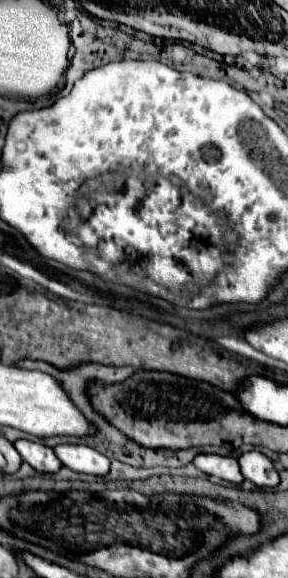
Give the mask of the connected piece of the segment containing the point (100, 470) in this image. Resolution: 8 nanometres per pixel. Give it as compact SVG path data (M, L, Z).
M59 444L55 446L55 454L63 462L63 466L71 468L73 472L95 474L95 476L105 476L109 472L109 464L111 464L109 458L91 446Z

